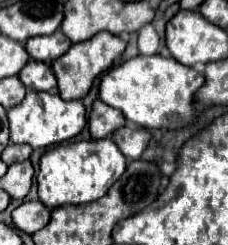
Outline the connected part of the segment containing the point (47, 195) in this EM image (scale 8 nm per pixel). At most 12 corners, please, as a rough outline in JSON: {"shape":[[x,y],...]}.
{"shape":[[112,138],[42,154],[38,196],[48,208],[102,198],[124,174]]}

